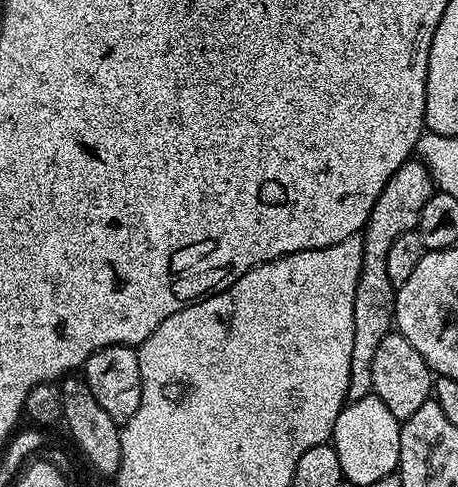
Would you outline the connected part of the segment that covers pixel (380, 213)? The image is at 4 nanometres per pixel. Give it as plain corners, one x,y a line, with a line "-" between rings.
414,164
402,166
383,185
381,196
371,213
371,219
362,233
363,276
359,279
359,290
355,294
355,332
353,338
353,360
349,364
349,388
347,402
355,402
373,391
373,356
381,340
392,333
395,320
395,292
389,274
385,272
385,256
389,254
389,244
406,230
418,227
421,208
433,193
430,173
418,170

